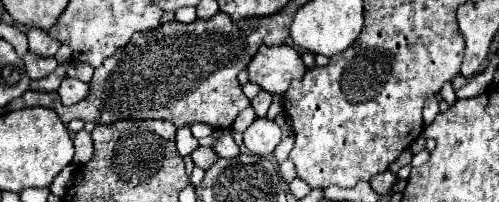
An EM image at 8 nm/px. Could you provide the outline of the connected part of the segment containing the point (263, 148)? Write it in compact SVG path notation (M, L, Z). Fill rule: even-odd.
M256 118L246 130L244 130L244 144L252 154L268 156L274 152L274 148L280 144L280 126L276 120L270 118Z

